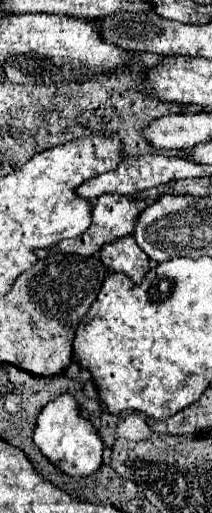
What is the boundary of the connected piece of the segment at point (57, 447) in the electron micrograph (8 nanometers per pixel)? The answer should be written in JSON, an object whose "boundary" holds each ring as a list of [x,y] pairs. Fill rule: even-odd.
{"boundary":[[[73,394],[57,396],[41,410],[33,440],[41,448],[41,452],[69,476],[93,474],[103,464],[103,440],[99,438],[97,428],[81,416],[81,408]]]}

